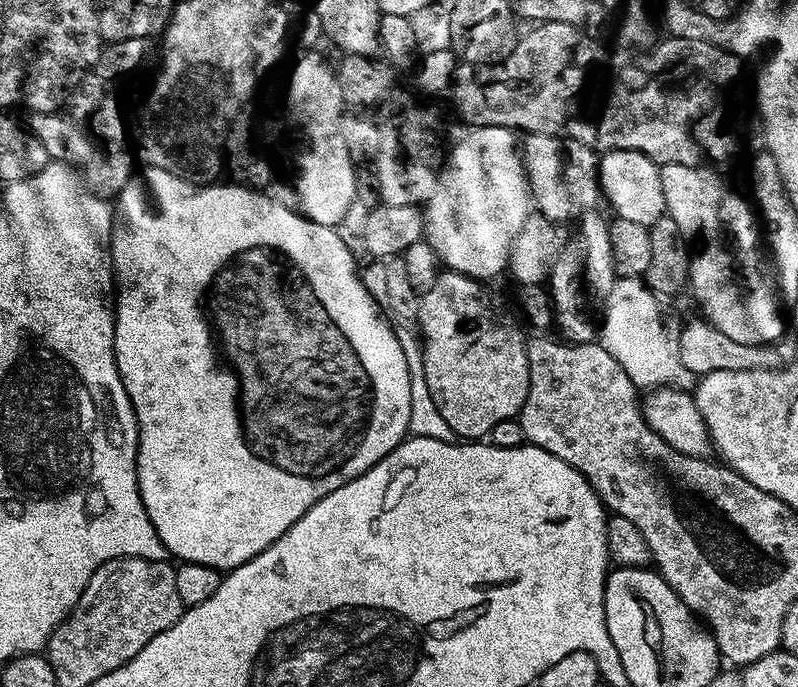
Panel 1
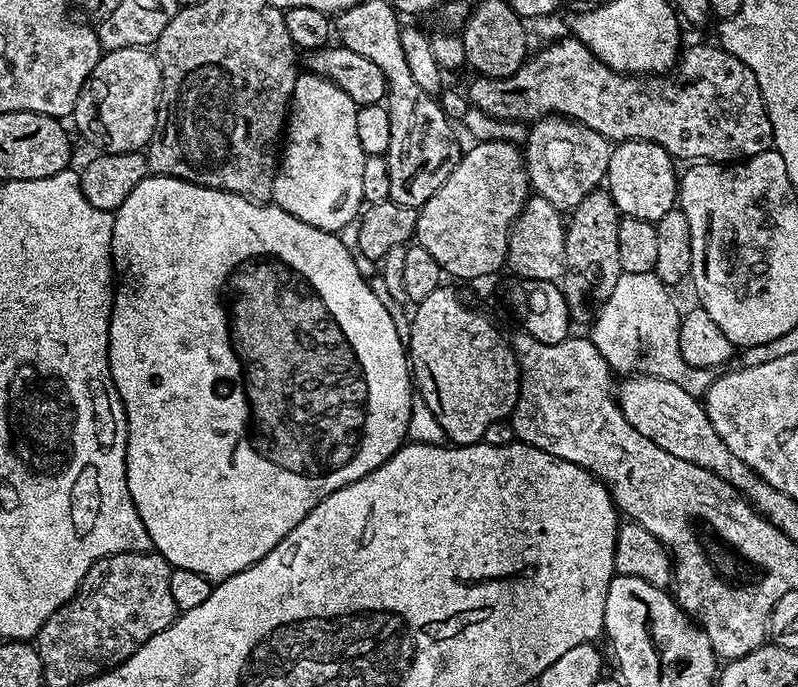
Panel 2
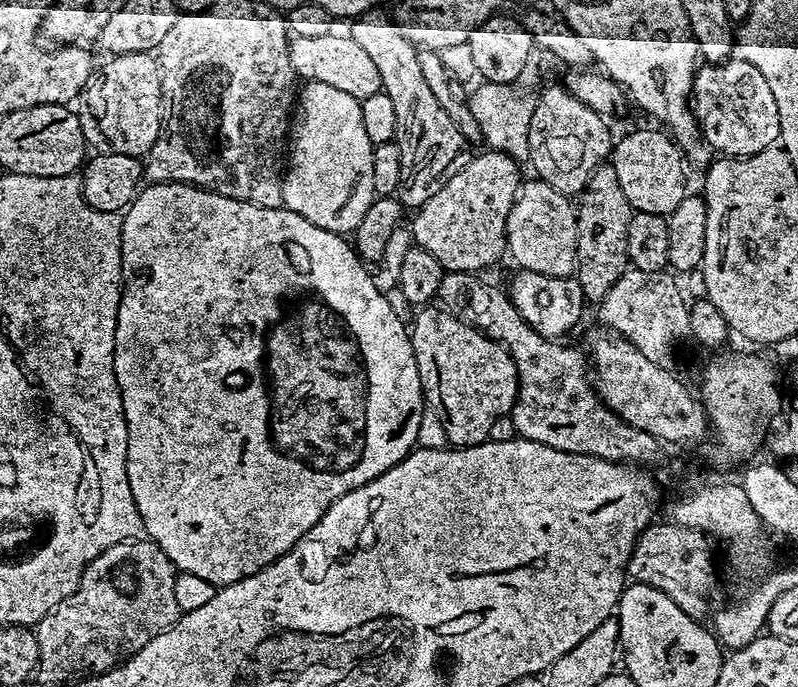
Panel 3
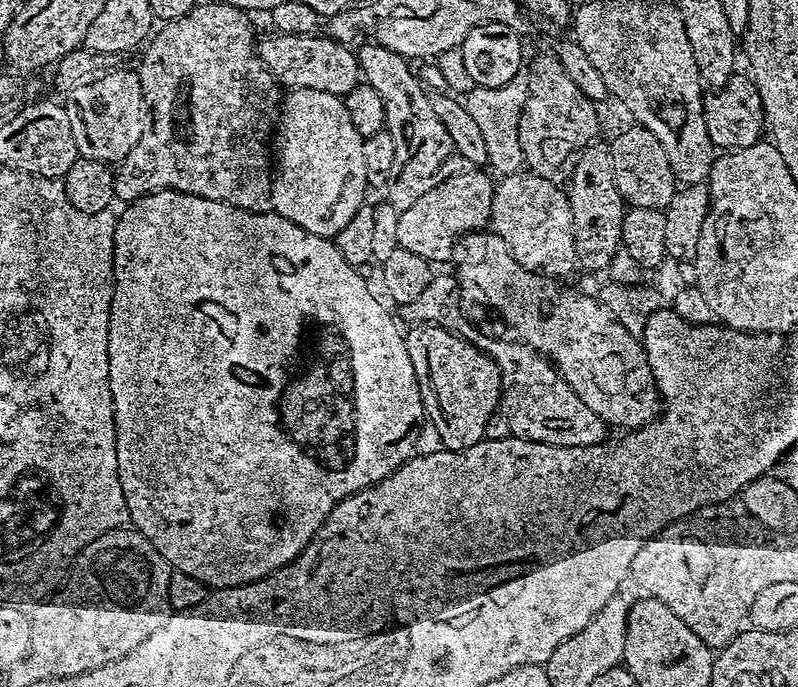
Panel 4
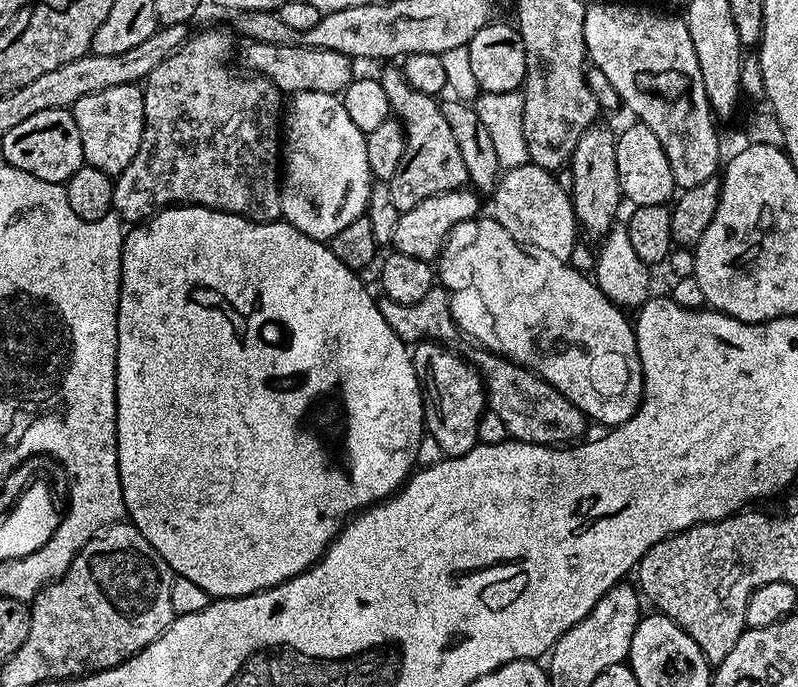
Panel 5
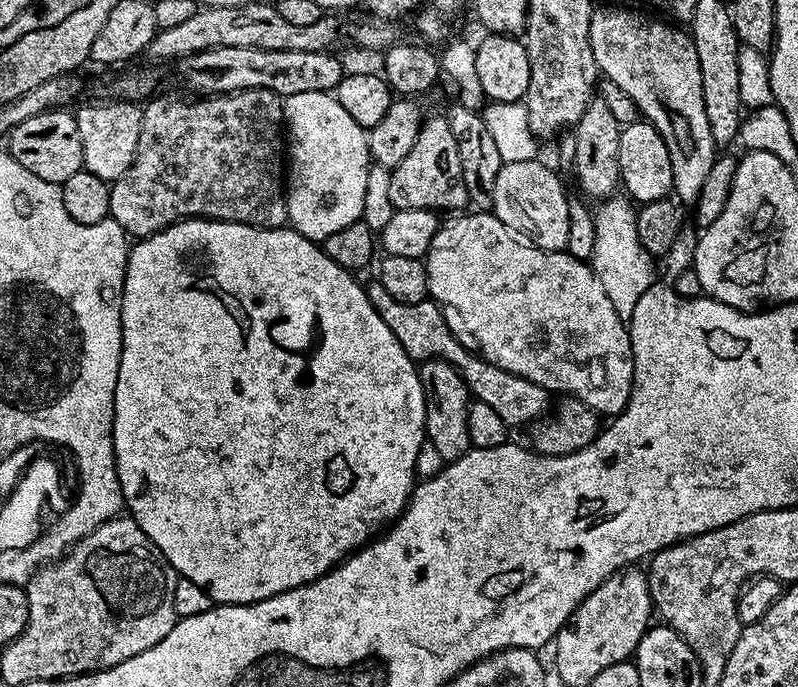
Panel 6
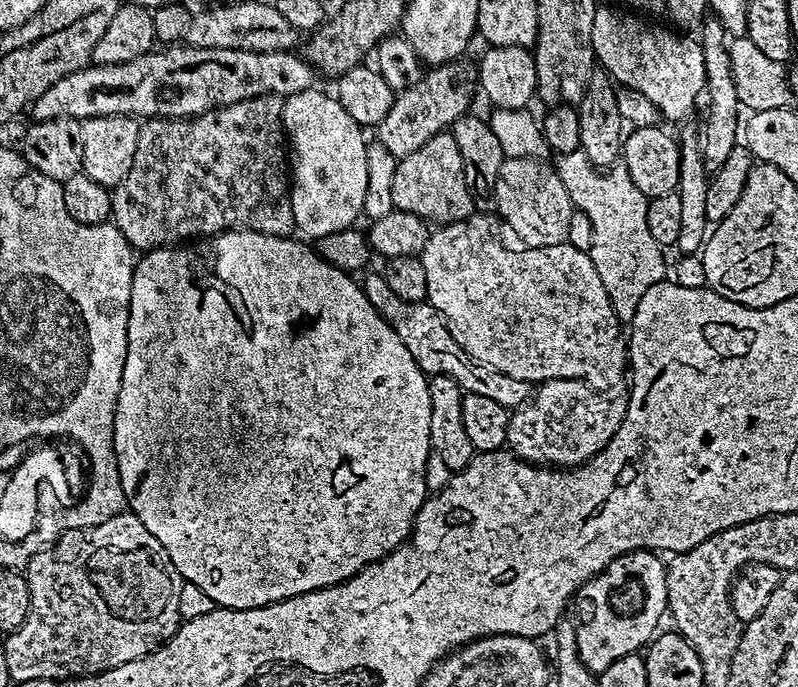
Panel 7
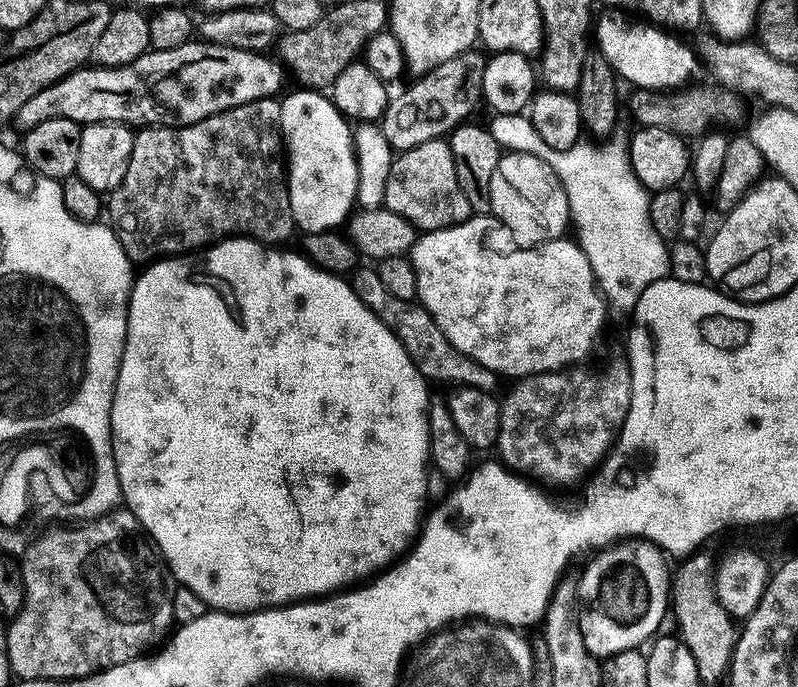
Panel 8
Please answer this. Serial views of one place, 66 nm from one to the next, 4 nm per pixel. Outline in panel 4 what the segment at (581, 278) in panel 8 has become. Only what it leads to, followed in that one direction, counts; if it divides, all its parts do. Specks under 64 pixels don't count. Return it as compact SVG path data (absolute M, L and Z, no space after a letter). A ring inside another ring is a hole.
M481 230L481 231L478 231L478 232L473 232L473 233L471 233L471 235L469 235L469 236L468 236L468 237L467 237L467 240L466 240L466 243L465 243L465 244L464 244L464 245L463 245L463 247L461 247L461 248L460 248L460 249L459 249L459 252L458 252L458 260L459 260L459 256L460 256L460 272L459 272L459 271L458 271L458 276L459 276L459 279L460 279L460 280L461 280L461 281L463 281L463 283L464 283L464 284L465 284L465 285L468 285L468 284L473 284L473 286L474 286L474 287L476 287L476 288L477 288L477 290L478 290L478 291L480 291L480 292L481 292L481 294L482 294L482 295L484 295L484 300L485 300L485 302L486 302L486 303L488 303L488 304L489 304L489 306L490 306L490 307L492 307L492 308L493 308L493 310L494 310L494 311L496 311L496 312L497 312L497 314L498 314L498 315L500 315L500 316L501 316L501 318L502 318L502 319L504 319L504 320L505 320L505 322L506 322L506 323L508 323L508 324L509 324L509 326L510 326L510 327L512 327L512 328L513 328L513 330L514 330L514 331L516 331L516 332L513 332L513 333L514 333L514 336L515 336L515 339L517 339L517 340L519 340L519 341L521 341L521 342L523 342L523 343L526 343L526 344L528 344L528 345L529 345L529 346L530 346L530 347L531 347L531 348L532 348L532 351L534 351L534 352L539 352L539 353L540 353L540 355L541 355L541 356L545 356L545 358L547 358L547 359L548 359L548 360L549 360L549 362L550 362L550 363L552 363L552 364L553 364L553 365L554 365L554 366L555 366L555 367L556 367L556 368L559 368L559 369L560 369L560 377L561 377L561 378L562 378L562 379L564 379L564 381L566 381L566 382L567 382L567 383L568 383L568 385L569 385L569 386L570 386L570 390L574 390L574 394L576 394L576 395L577 395L577 396L578 396L578 398L582 398L582 399L583 399L583 400L584 400L584 401L585 401L585 402L586 402L586 406L590 406L590 407L591 407L591 408L592 408L592 409L593 409L593 410L594 410L594 414L598 414L598 418L602 418L602 419L603 419L603 420L604 420L604 423L605 423L605 424L607 424L607 425L609 425L609 426L615 426L615 424L617 424L617 426L618 426L618 427L620 427L620 428L624 428L624 429L620 429L620 430L632 430L632 429L638 429L638 428L641 428L641 426L643 426L643 425L642 425L642 424L641 424L641 423L640 423L640 416L636 416L636 412L632 412L632 404L628 404L628 412L616 412L616 400L620 400L620 396L632 396L632 400L636 400L636 408L644 408L644 404L648 404L648 408L652 408L652 404L662 404L662 401L661 401L661 399L660 399L660 391L658 391L658 390L657 390L657 388L656 388L656 383L655 383L655 382L654 382L654 378L653 378L653 377L652 377L652 371L651 371L651 370L650 370L650 366L649 366L649 365L648 365L648 359L647 359L647 358L646 358L646 354L645 354L645 353L644 353L644 345L643 345L643 343L641 343L641 341L640 341L640 340L639 340L639 339L637 339L637 337L636 337L636 336L635 336L635 335L632 335L632 333L631 333L631 332L630 332L630 330L626 330L626 327L624 327L624 326L622 326L622 323L621 323L621 322L618 322L618 321L616 321L616 320L615 320L615 318L614 318L614 314L612 314L612 313L611 313L611 312L610 312L610 310L608 310L608 309L607 309L607 308L606 308L606 307L604 307L604 306L603 306L603 304L601 304L601 303L600 303L600 301L599 301L599 299L597 299L597 297L596 297L596 296L595 296L595 295L592 295L592 296L583 296L583 294L582 294L582 293L580 293L580 292L560 292L560 293L558 293L558 294L557 294L557 296L556 296L556 288L555 288L555 286L554 286L554 285L552 285L552 284L555 284L555 283L553 283L553 281L552 281L552 280L551 280L551 279L549 279L549 277L547 277L547 276L541 276L541 275L539 275L539 274L537 274L537 273L534 273L534 272L531 272L531 271L530 271L530 270L526 270L526 269L525 269L525 268L524 268L524 267L523 267L523 266L521 266L521 265L520 265L520 263L518 263L518 261L516 261L516 260L515 260L515 259L514 259L514 258L513 258L513 257L512 257L512 255L511 255L511 254L510 254L510 250L509 250L509 249L508 249L508 247L507 247L507 246L506 246L506 242L502 242L502 238L501 238L501 237L500 237L500 236L497 236L497 235L496 235L496 233L495 233L495 232L493 232L493 231L491 231L491 230ZM555 296L556 296L556 304L552 304L552 305L550 305L550 306L549 306L549 308L548 308L548 313L544 313L544 307L546 307L546 306L547 306L547 304L548 304L548 303L550 303L550 302L551 302L551 300L552 300L552 299L554 299L554 298L555 298Z

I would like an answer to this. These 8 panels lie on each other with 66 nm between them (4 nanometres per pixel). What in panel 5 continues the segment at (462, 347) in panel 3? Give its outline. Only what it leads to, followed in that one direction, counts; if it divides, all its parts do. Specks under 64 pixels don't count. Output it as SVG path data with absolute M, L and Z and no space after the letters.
M421 342L411 349L412 365L420 383L420 393L424 395L424 426L427 435L433 436L442 446L445 457L461 456L476 447L478 441L478 418L486 411L484 381L477 369L472 368L460 356L455 356L451 347L435 342Z

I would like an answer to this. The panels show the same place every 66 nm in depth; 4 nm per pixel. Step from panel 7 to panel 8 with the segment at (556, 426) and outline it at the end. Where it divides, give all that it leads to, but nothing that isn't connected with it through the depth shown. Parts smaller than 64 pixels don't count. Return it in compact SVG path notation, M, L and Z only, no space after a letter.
M623 351L612 352L608 356L608 361L601 368L596 368L591 372L585 366L569 366L559 372L543 372L537 376L526 376L515 381L516 384L508 392L508 397L503 397L500 405L500 439L498 441L499 459L505 468L519 474L524 478L533 476L536 480L541 480L544 484L576 484L591 468L599 469L602 461L612 452L616 444L622 426L626 422L626 414L630 410L630 398L632 397L632 371L628 369L628 357Z

